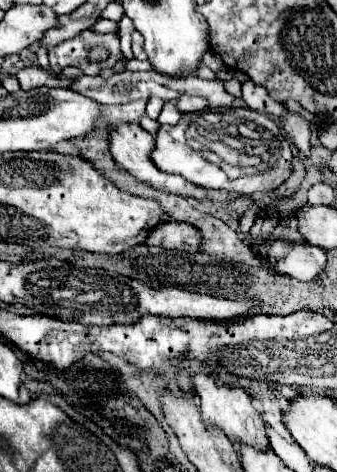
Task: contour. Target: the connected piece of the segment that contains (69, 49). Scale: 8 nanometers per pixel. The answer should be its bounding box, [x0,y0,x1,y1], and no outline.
[49,30,123,76]

